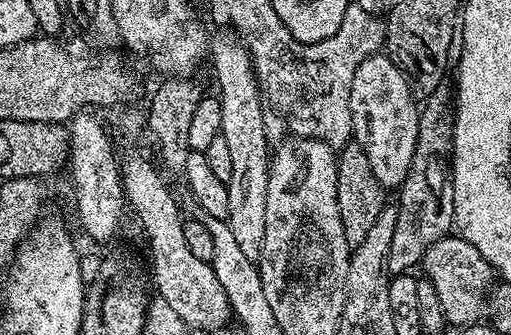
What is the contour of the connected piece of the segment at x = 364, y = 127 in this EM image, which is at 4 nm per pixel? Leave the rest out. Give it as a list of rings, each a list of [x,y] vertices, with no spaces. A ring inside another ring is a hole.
[[[378,52],[365,58],[355,72],[355,80],[351,80],[352,141],[365,149],[371,172],[375,172],[375,180],[386,191],[396,191],[407,180],[407,172],[411,172],[420,119],[419,102],[409,87],[409,79],[388,53]]]

